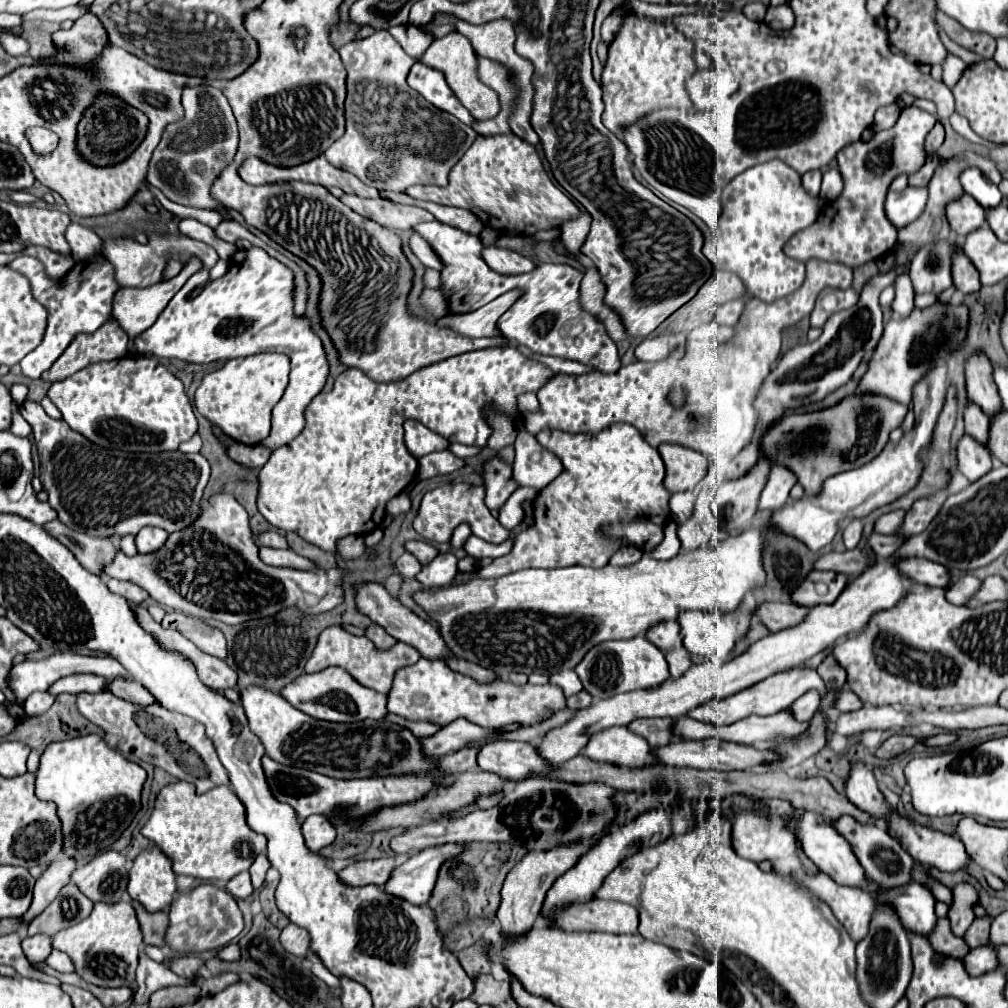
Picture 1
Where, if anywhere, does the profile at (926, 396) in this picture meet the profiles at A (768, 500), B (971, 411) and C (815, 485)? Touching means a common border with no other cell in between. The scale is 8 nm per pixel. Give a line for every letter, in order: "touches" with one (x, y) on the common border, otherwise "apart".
A: touches (783, 505)
B: apart
C: touches (842, 472)

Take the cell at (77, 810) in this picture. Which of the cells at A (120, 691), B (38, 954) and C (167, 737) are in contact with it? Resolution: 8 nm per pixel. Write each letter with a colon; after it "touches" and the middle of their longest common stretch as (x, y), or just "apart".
A: apart
B: apart
C: touches (119, 751)

